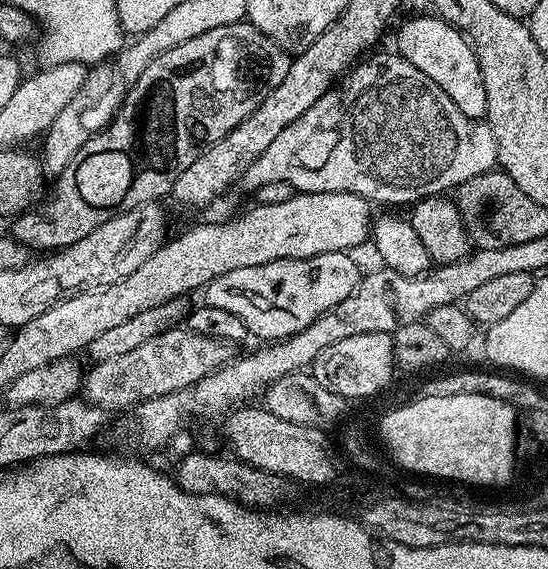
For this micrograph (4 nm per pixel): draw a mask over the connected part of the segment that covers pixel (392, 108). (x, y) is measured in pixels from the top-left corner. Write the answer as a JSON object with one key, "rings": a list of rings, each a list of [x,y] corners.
{"rings":[[[394,51],[378,52],[356,63],[338,87],[313,102],[297,122],[277,134],[265,154],[243,171],[241,185],[247,194],[254,194],[265,182],[289,182],[295,192],[348,192],[376,205],[411,206],[426,196],[450,193],[469,178],[477,178],[496,167],[499,151],[487,123],[461,114],[453,98],[433,78],[421,74],[413,62]]]}

